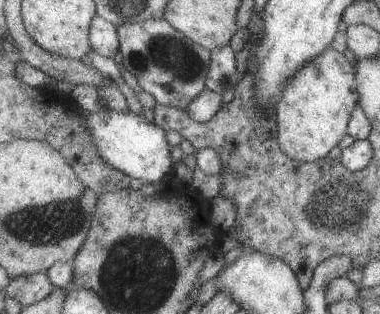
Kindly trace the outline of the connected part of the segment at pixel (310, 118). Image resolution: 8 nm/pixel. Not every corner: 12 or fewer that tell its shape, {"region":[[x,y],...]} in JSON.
{"region":[[331,47],[286,80],[273,107],[292,161],[324,158],[357,104]]}

